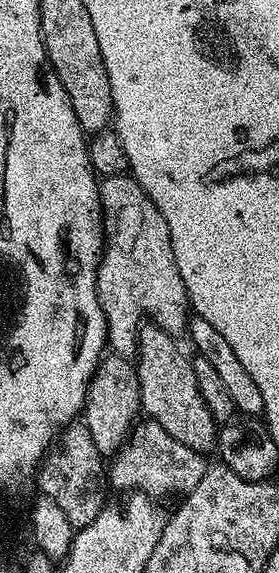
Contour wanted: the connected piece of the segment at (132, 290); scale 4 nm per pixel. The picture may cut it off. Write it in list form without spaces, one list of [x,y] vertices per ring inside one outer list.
[[[129,174],[105,177],[99,183],[98,193],[102,199],[104,221],[104,247],[102,261],[98,264],[98,301],[106,319],[109,351],[113,355],[130,358],[136,352],[136,326],[147,320],[151,324],[159,324],[165,332],[185,333],[192,316],[192,309],[186,287],[180,278],[180,270],[176,266],[168,222],[164,214],[156,210],[152,198],[144,194],[142,187]]]

